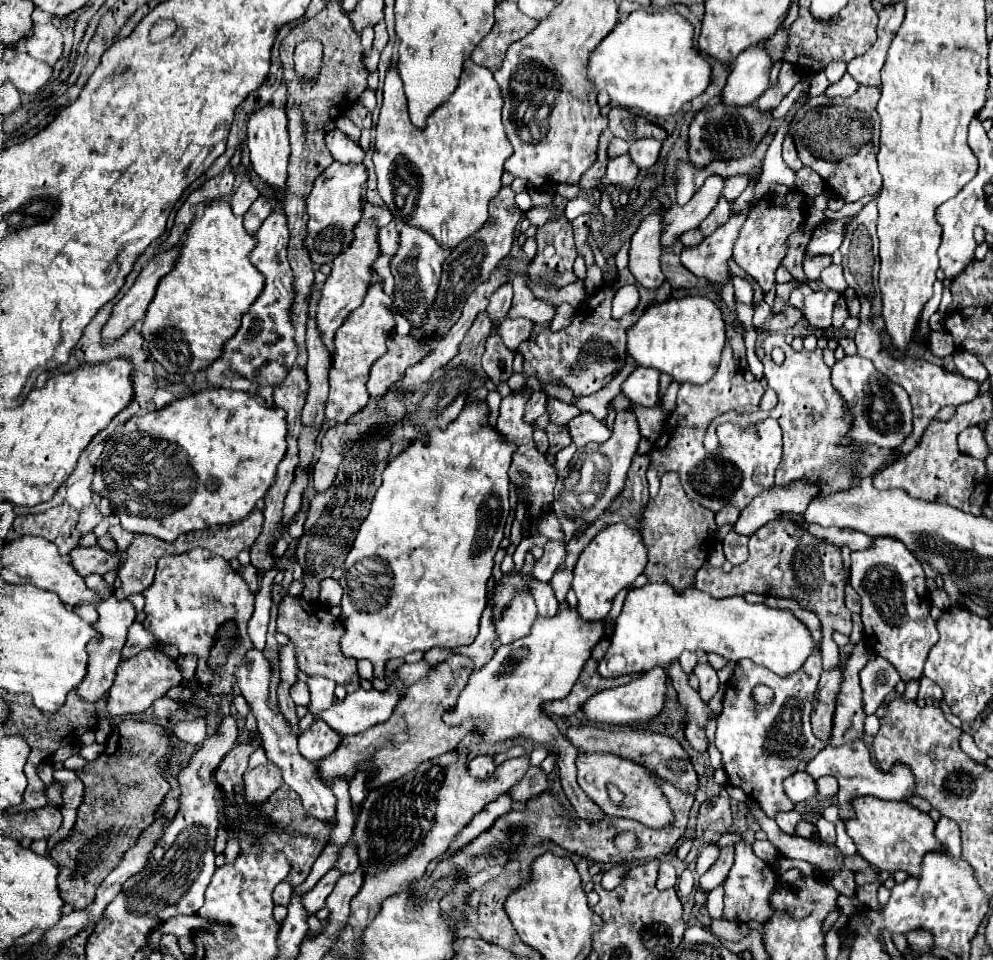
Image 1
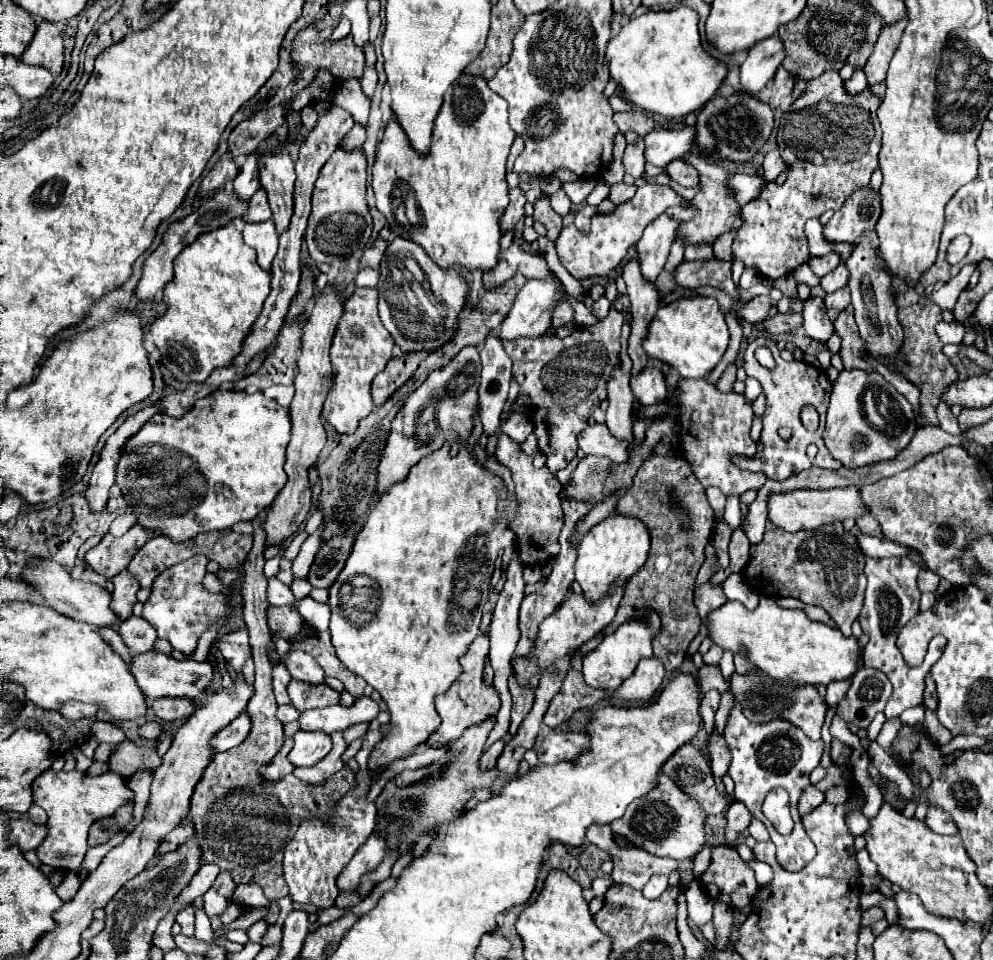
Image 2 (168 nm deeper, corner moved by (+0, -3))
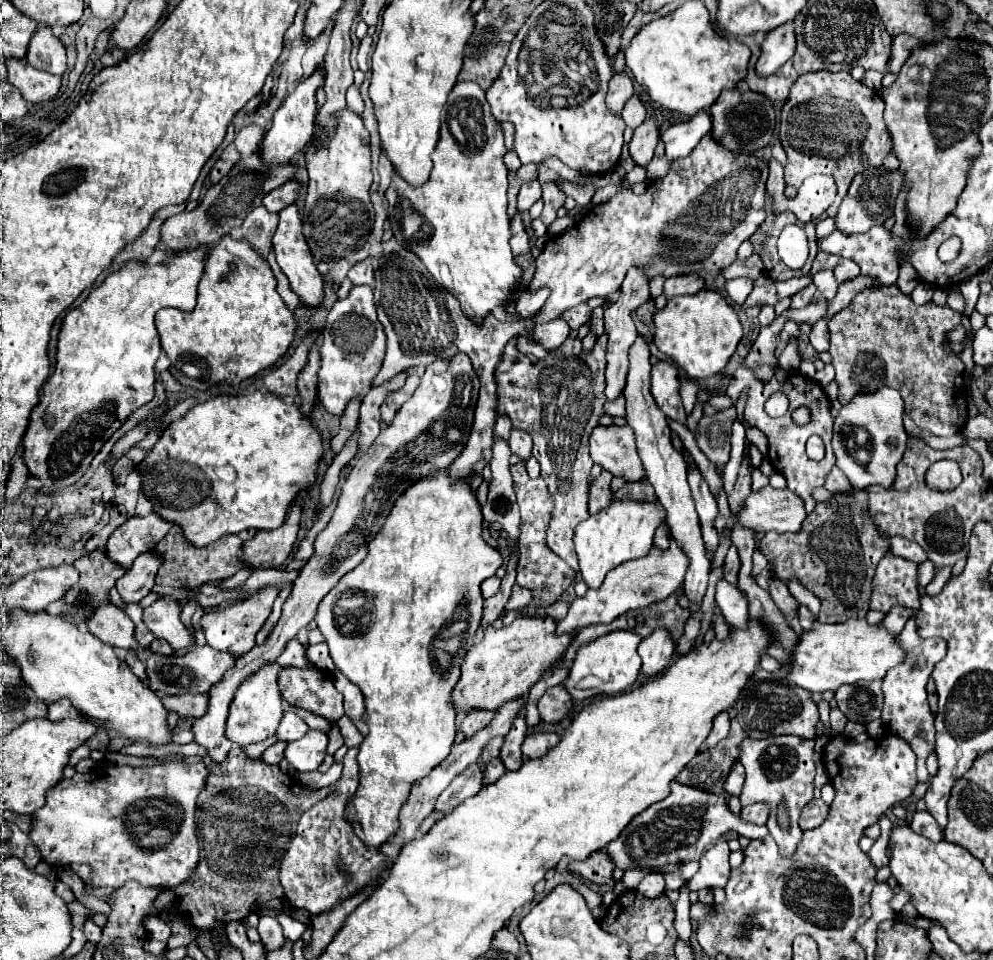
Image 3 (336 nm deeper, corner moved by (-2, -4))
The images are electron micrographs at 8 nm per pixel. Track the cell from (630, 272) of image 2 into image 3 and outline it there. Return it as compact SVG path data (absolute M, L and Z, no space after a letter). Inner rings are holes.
M639 335L637 343L633 343L633 347L629 349L629 375L627 375L627 385L623 389L623 395L627 399L627 425L635 431L637 435L637 447L639 447L639 457L643 461L643 467L647 471L647 481L653 485L655 495L659 499L659 503L665 507L667 511L667 525L671 529L671 535L675 537L675 541L685 547L685 553L689 557L689 569L685 575L685 583L683 583L683 591L685 597L689 599L689 613L695 615L701 609L701 599L705 595L707 589L707 577L709 577L709 557L705 551L705 543L701 537L701 529L699 529L699 517L693 505L693 497L691 497L691 489L687 483L687 467L683 461L683 455L671 445L671 429L667 425L667 417L665 413L659 409L659 405L655 403L653 395L651 395L651 363L649 363L649 345L645 343L645 339Z

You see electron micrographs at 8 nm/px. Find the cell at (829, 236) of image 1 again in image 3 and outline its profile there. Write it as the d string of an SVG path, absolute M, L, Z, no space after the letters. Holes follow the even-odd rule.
M869 167L855 175L841 207L835 217L837 229L843 233L867 233L873 225L883 225L895 207L895 197L903 187L903 171L887 171L881 167ZM867 207L867 209L865 209Z

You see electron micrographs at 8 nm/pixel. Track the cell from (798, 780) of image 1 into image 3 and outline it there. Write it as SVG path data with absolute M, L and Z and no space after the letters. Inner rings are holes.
M813 799L809 805L805 805L805 809L801 811L801 819L799 819L799 827L803 831L807 829L815 829L819 827L829 815L829 805L825 805L821 799Z

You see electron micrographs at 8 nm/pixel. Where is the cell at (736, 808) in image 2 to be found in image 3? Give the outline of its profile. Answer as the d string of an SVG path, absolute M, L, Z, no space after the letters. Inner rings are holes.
M755 803L755 805L747 805L741 811L741 819L745 821L757 821L757 825L765 825L769 817L769 807L767 803Z

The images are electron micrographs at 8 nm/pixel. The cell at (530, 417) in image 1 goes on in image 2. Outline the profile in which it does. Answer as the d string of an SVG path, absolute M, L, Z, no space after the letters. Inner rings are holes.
M513 412L509 416L509 420L505 422L505 426L503 426L503 432L507 436L511 436L513 440L517 440L517 442L525 442L525 438L533 432L533 424L531 424L529 414Z

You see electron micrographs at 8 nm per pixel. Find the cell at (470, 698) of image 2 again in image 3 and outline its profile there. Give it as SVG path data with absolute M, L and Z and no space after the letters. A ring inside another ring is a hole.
M521 617L509 627L495 631L487 629L485 637L473 645L461 665L461 679L453 691L453 707L457 713L469 713L471 709L495 711L505 701L523 697L549 669L553 669L571 645L575 633L557 635L557 619L553 617Z

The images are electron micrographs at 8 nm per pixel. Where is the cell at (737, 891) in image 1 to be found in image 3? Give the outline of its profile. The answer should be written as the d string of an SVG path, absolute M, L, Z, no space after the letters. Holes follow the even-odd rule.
M719 841L715 845L711 845L699 863L701 863L699 871L687 883L689 891L725 887L725 881L729 879L729 871L731 871L727 841Z

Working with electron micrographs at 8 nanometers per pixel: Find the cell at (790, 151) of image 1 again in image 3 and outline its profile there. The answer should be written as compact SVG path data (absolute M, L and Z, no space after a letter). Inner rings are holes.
M775 159L769 161L769 179L767 179L767 195L773 197L773 211L779 213L783 209L789 209L789 201L785 199L785 179L783 179L783 167ZM783 203L783 207L779 205Z

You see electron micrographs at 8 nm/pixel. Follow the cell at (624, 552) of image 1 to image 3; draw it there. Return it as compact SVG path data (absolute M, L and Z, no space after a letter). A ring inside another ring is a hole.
M613 499L605 509L601 509L597 515L591 515L589 519L581 521L575 527L575 551L581 567L583 581L591 589L599 589L607 571L615 569L617 565L645 557L653 545L655 529L665 521L665 509L659 501L633 501Z

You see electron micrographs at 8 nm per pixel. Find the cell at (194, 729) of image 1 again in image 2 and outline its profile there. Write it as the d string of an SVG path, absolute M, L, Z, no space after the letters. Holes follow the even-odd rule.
M145 722L141 728L139 728L139 734L143 736L143 738L149 738L149 740L155 740L155 738L159 738L161 736L161 724L159 722Z

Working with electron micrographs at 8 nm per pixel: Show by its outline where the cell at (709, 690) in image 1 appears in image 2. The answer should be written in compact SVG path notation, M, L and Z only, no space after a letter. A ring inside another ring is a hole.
M709 690L707 694L703 694L699 712L701 712L701 718L705 722L705 730L707 732L713 730L713 716L715 716L715 710L719 706L719 698L721 698L721 694L717 690Z

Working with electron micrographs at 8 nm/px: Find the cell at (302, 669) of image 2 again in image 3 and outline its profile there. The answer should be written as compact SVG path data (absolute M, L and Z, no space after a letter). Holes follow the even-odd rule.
M289 639L289 643L285 645L283 653L277 657L277 663L281 667L289 667L289 665L297 665L299 669L305 669L309 665L309 659L307 659L307 653L305 649L299 645L297 639Z

